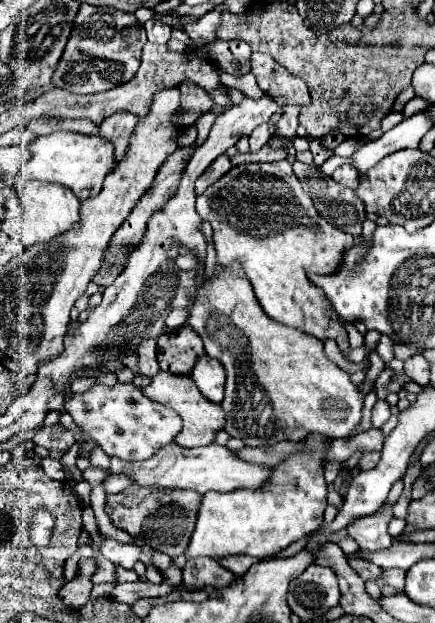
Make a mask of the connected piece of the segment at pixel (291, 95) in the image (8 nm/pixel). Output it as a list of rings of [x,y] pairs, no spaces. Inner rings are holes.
[[[252,53],[250,67],[252,67],[252,73],[258,81],[258,87],[268,97],[276,99],[282,107],[310,105],[310,93],[308,93],[306,83],[302,83],[300,77],[292,75],[288,69],[284,69],[280,63],[276,63],[270,55]]]

